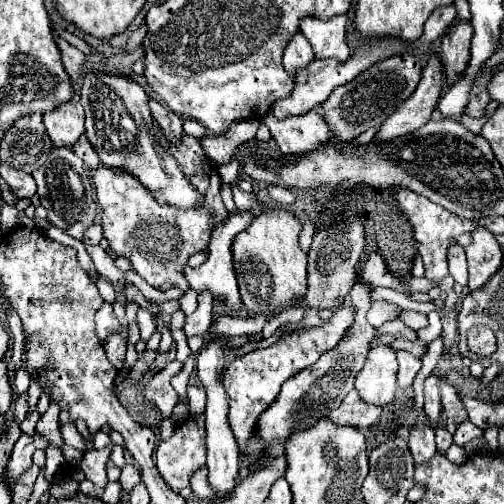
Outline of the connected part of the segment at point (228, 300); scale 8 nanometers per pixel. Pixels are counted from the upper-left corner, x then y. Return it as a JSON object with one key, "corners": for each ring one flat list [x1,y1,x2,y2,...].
{"corners":[[235,210,235,212,229,212,229,216,221,222,215,222,213,226,213,232,211,232,211,242,209,242,209,260,197,268,191,268,187,266,185,268,185,276,187,276,187,282,189,286,201,294,201,292,209,292,213,298,221,298,223,306,229,310,229,312,239,312,239,308,243,306,241,304,241,294,239,294,239,288,237,288,237,278,235,278,235,268,233,268,233,242,235,242,235,236,243,230,247,230,253,222,255,214,253,210]]}

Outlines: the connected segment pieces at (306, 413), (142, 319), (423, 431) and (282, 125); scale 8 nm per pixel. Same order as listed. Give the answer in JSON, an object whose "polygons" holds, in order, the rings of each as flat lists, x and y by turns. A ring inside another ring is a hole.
{"polygons":[[[355,283,349,294,356,315,347,331,348,336,345,340,341,340,339,346,335,346,333,350,327,350,313,366,289,378,281,386,281,392,275,398,275,402,269,404,269,408,259,414,253,438,261,440,263,446,271,446,281,436,291,436,293,432,301,432,313,426,319,418,327,416,333,408,337,408,343,402,343,398,349,394,349,390,353,388,353,380,367,360,369,342,375,336,379,336,379,332,367,322,366,318,367,310,371,308,372,303,370,289,361,283]],[[141,308,137,312,137,324,139,324,139,330,141,330,141,340,147,340,157,330,153,314,149,310,145,310,145,308]],[[417,424,409,432,409,450,417,464,425,464,433,458,435,450,435,432,431,424]],[[311,110,303,116,289,116,285,120,277,120,269,112,263,122,269,126,271,136,283,154,307,154,325,146,331,136,325,120,321,120,321,114,317,110]]]}

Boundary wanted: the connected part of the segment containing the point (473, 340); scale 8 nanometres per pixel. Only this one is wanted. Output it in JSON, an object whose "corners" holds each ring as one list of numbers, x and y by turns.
{"corners":[[475,326,475,328,471,328,469,336,467,336,467,344,469,344,471,352,475,352,479,356,489,356,497,348,495,346,495,334,487,326]]}

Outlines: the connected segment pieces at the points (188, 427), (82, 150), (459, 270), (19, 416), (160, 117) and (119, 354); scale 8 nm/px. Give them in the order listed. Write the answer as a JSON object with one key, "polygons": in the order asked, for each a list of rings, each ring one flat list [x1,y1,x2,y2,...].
{"polygons":[[[205,416,189,418,175,426,169,440,157,446,157,470,167,488,179,493,189,486,191,474,206,463]],[[85,134,81,136,81,142,77,144,77,148,73,148,73,152,85,162,85,166,87,166,89,170,95,170,97,166,101,166,101,162,97,160,97,154,93,152,93,146,91,146,89,140,85,138]],[[453,244,449,248,449,274,455,278,457,284,467,286,467,256,465,256,465,248,459,244]],[[28,392,18,397,15,402,14,419,18,425,26,418,28,413]],[[149,100,149,108,151,108,151,114,155,118,155,122,161,126,163,130,163,136,167,142,171,144,177,144,183,136,183,118,177,116,175,112,171,112,169,108,165,108,163,104,159,104,157,100]],[[113,334,113,336,109,336,109,338,103,342,103,346,105,346,105,354,107,354,109,362,111,362,117,370,121,370,123,364,125,364,127,342,125,342,119,334]]]}

